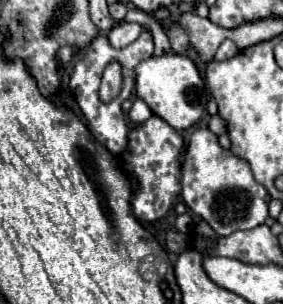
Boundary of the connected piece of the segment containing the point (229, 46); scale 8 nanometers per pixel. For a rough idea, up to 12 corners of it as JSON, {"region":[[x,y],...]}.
{"region":[[232,39],[220,45],[216,59],[224,61],[238,53]]}

